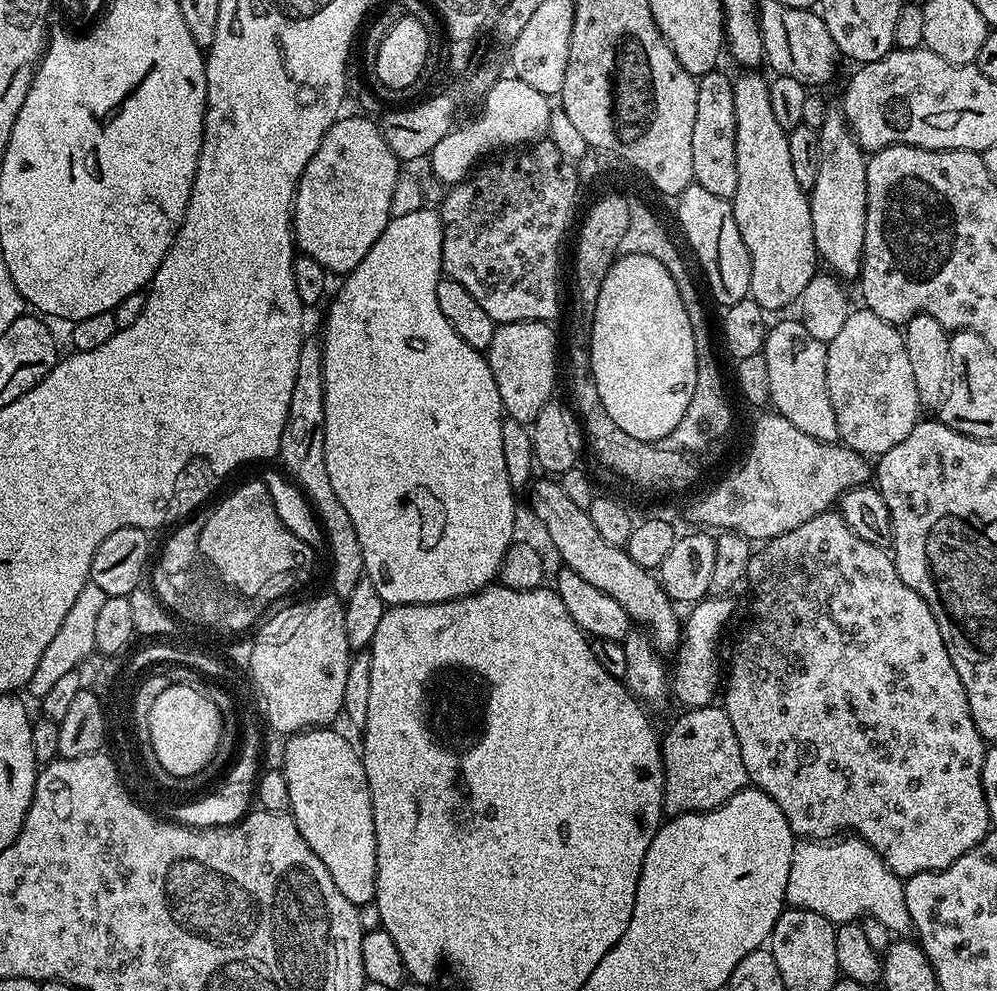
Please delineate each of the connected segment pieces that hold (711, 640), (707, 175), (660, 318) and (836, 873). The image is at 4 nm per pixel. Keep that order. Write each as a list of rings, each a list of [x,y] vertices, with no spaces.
[[[723,596],[705,598],[693,605],[692,612],[682,624],[682,639],[679,648],[674,653],[676,669],[670,672],[670,692],[684,703],[685,709],[707,708],[713,703],[712,695],[717,695],[718,685],[722,680],[722,660],[716,657],[716,651],[720,648],[720,635],[732,616],[731,599]]]
[[[713,70],[696,81],[698,107],[694,113],[693,181],[709,194],[732,201],[738,190],[738,158],[736,157],[736,119],[734,118],[734,80],[730,75]]]
[[[638,253],[620,254],[608,267],[594,310],[590,351],[591,378],[597,397],[602,400],[602,406],[614,424],[634,439],[663,442],[670,430],[682,422],[682,414],[686,414],[686,406],[690,406],[692,357],[696,355],[696,347],[690,314],[686,314],[682,306],[674,278],[656,257]]]
[[[808,838],[797,843],[790,858],[790,878],[786,878],[784,899],[791,907],[814,910],[814,914],[822,914],[822,918],[837,926],[869,916],[878,918],[878,922],[882,922],[882,926],[886,926],[897,937],[908,938],[913,935],[910,910],[906,910],[904,880],[895,876],[883,858],[859,838],[840,838],[835,842],[817,842]]]

